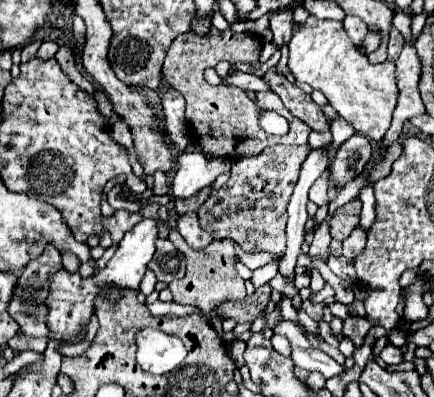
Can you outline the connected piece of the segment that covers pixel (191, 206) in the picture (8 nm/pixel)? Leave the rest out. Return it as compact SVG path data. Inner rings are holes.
M212 184L210 186L206 186L204 190L200 190L198 194L194 194L194 196L190 196L190 198L176 198L174 200L174 208L176 208L176 212L178 214L186 214L186 212L196 212L206 200L208 200L208 196L212 194Z

